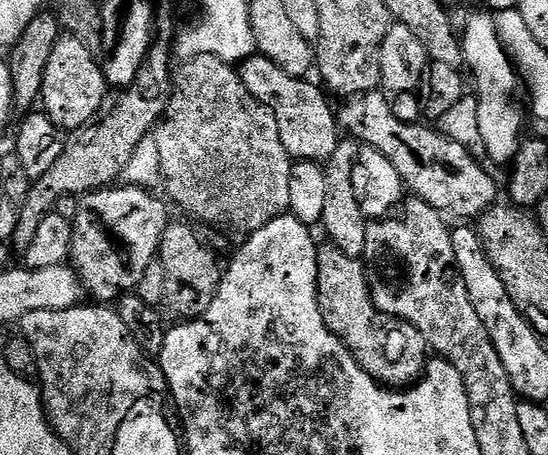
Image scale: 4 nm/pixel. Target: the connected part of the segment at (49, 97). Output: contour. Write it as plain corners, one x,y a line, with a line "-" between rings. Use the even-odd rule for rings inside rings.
65,34
54,45
54,53
50,56
50,65
46,65
46,77
42,81
43,114
65,133
71,133
86,125
94,113
102,105
105,95
109,94
108,80
104,78
101,60
82,45
82,41
73,35

